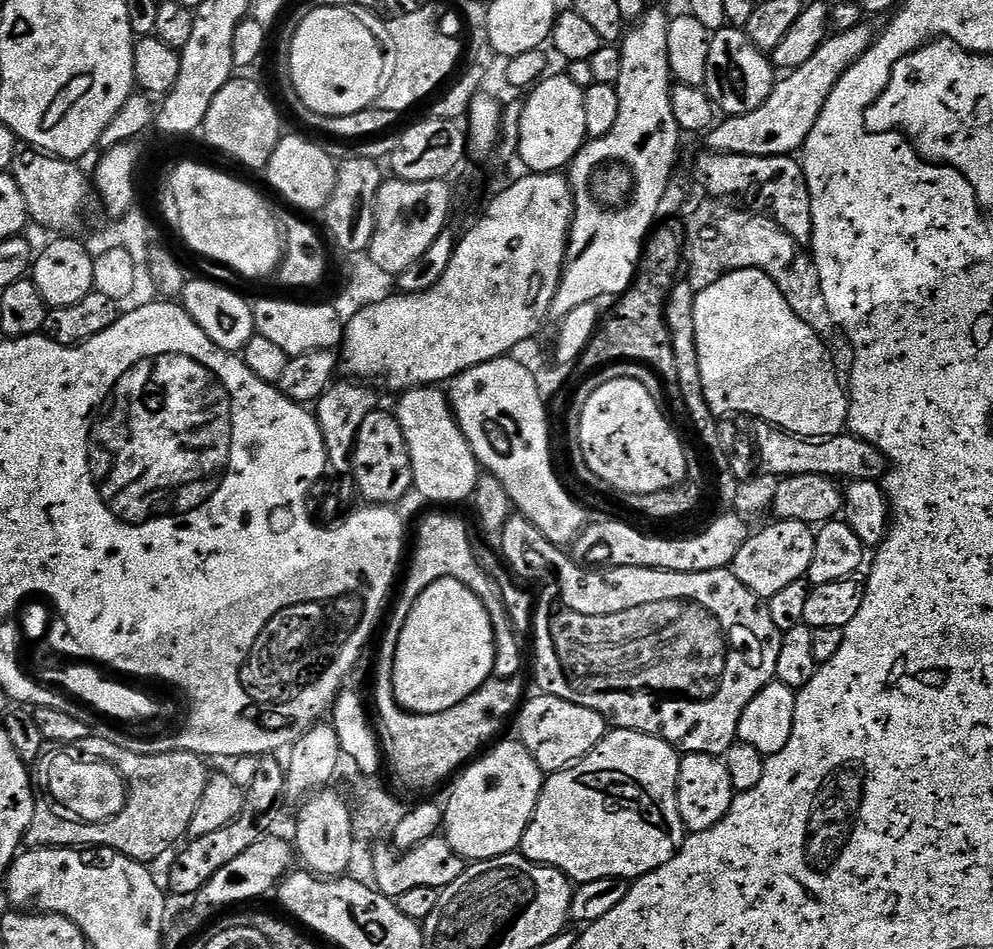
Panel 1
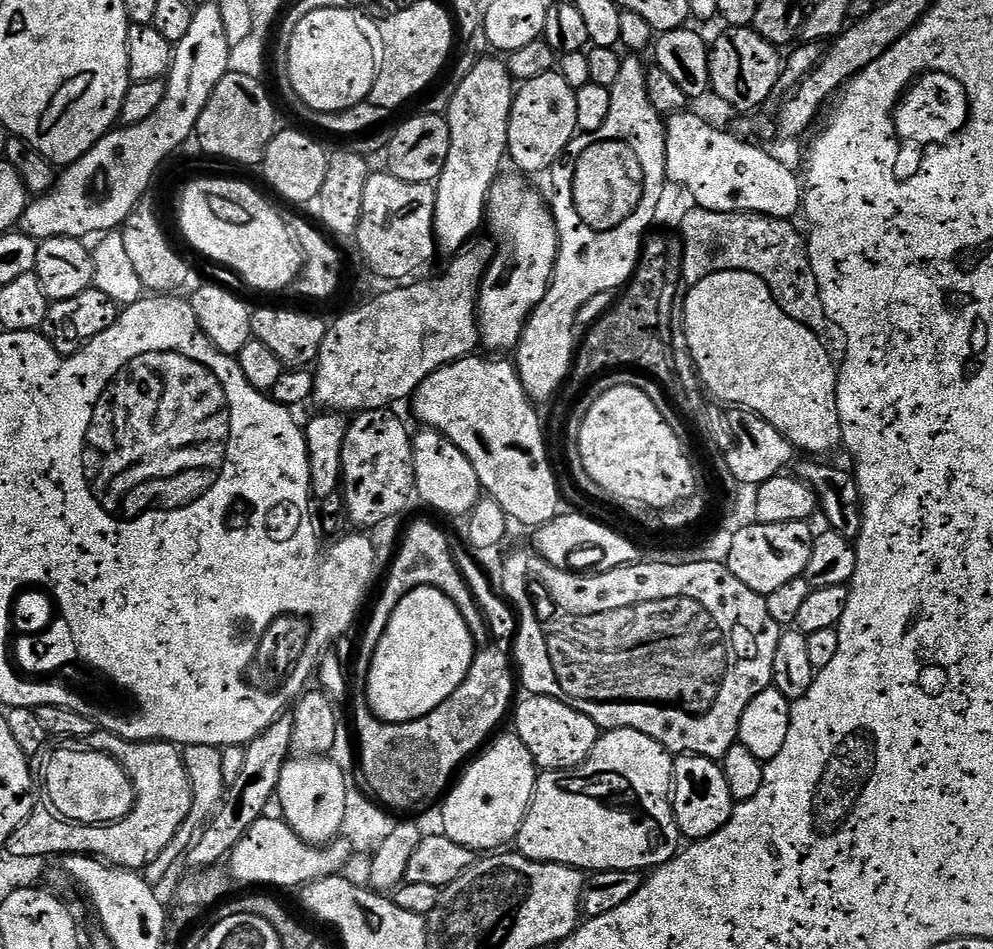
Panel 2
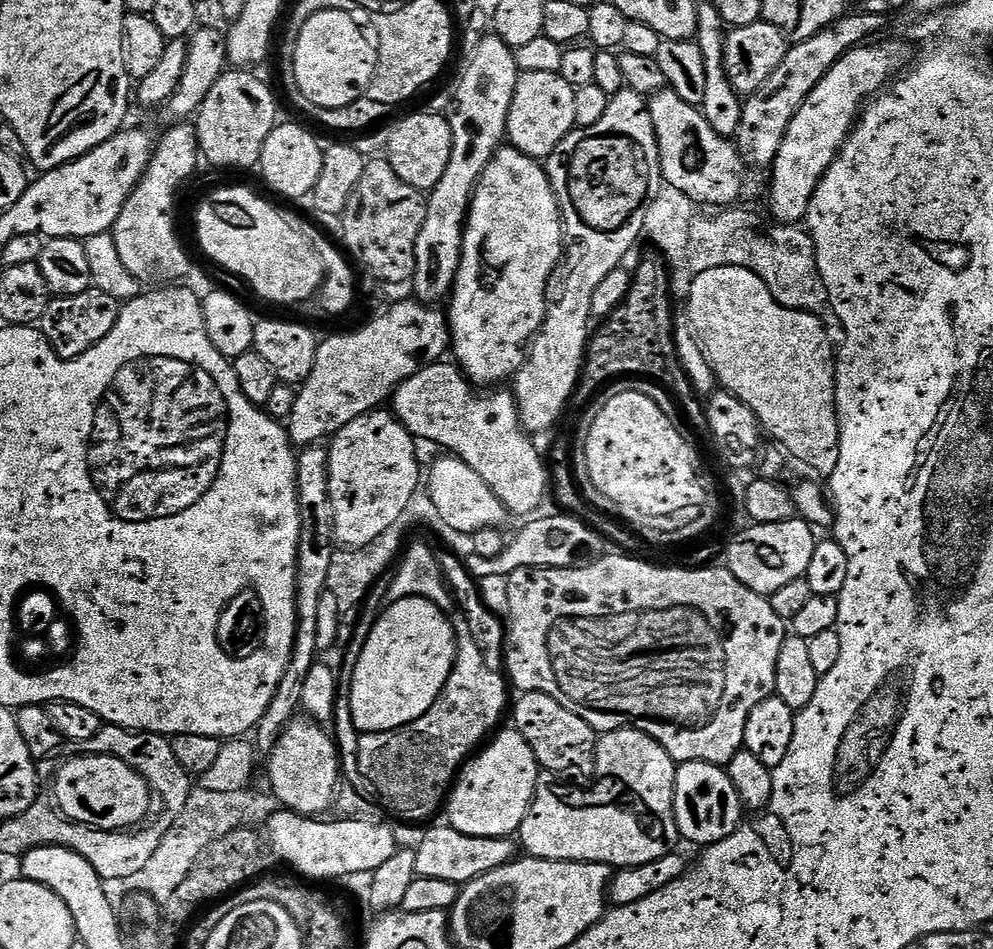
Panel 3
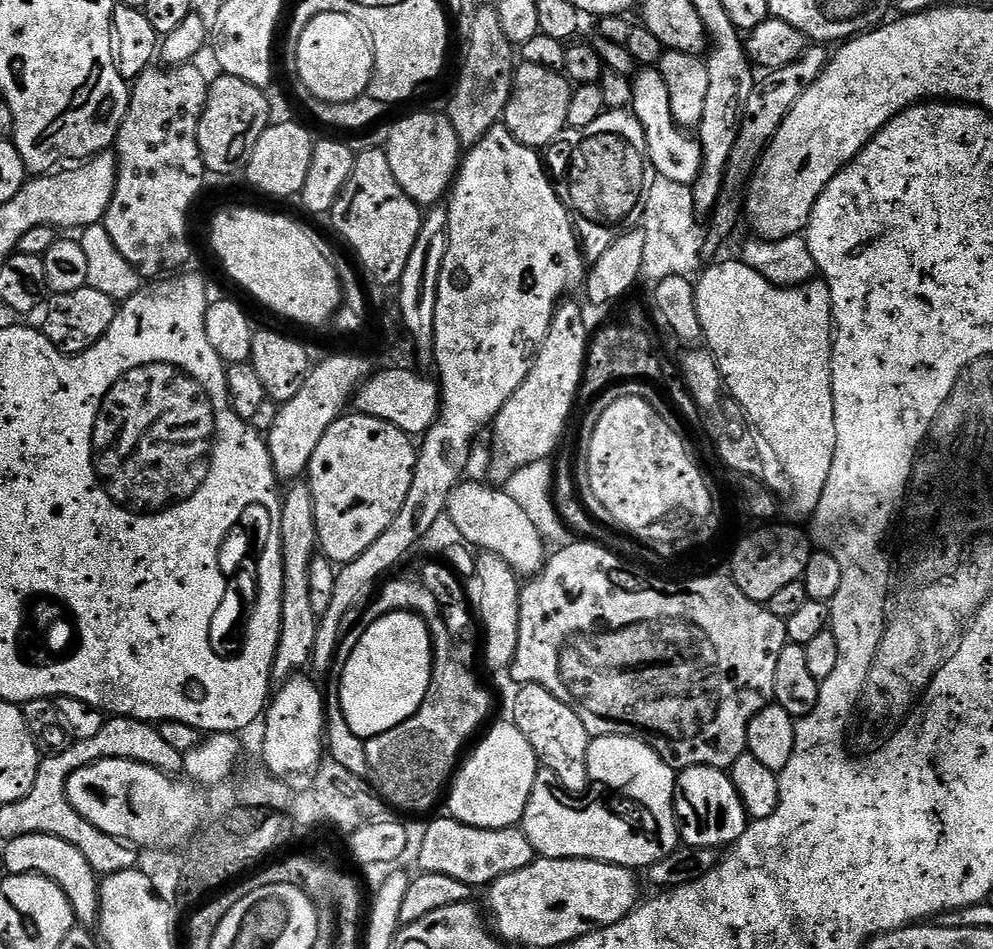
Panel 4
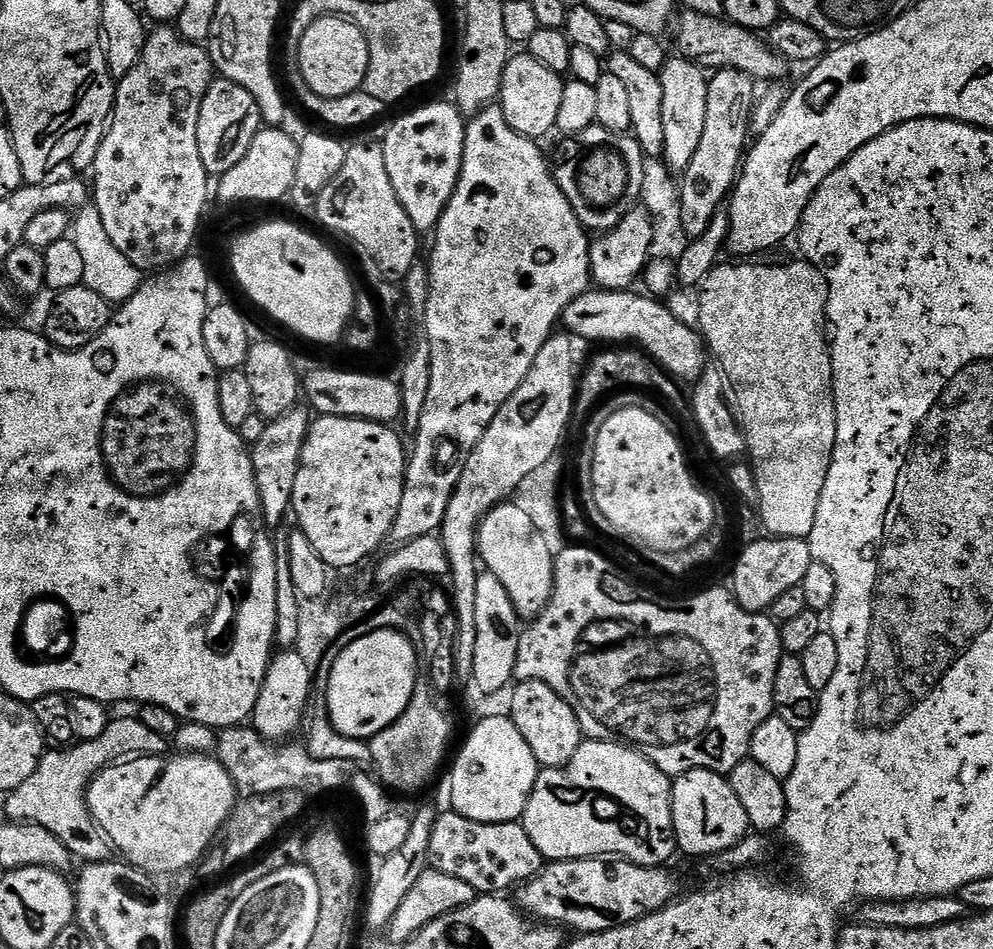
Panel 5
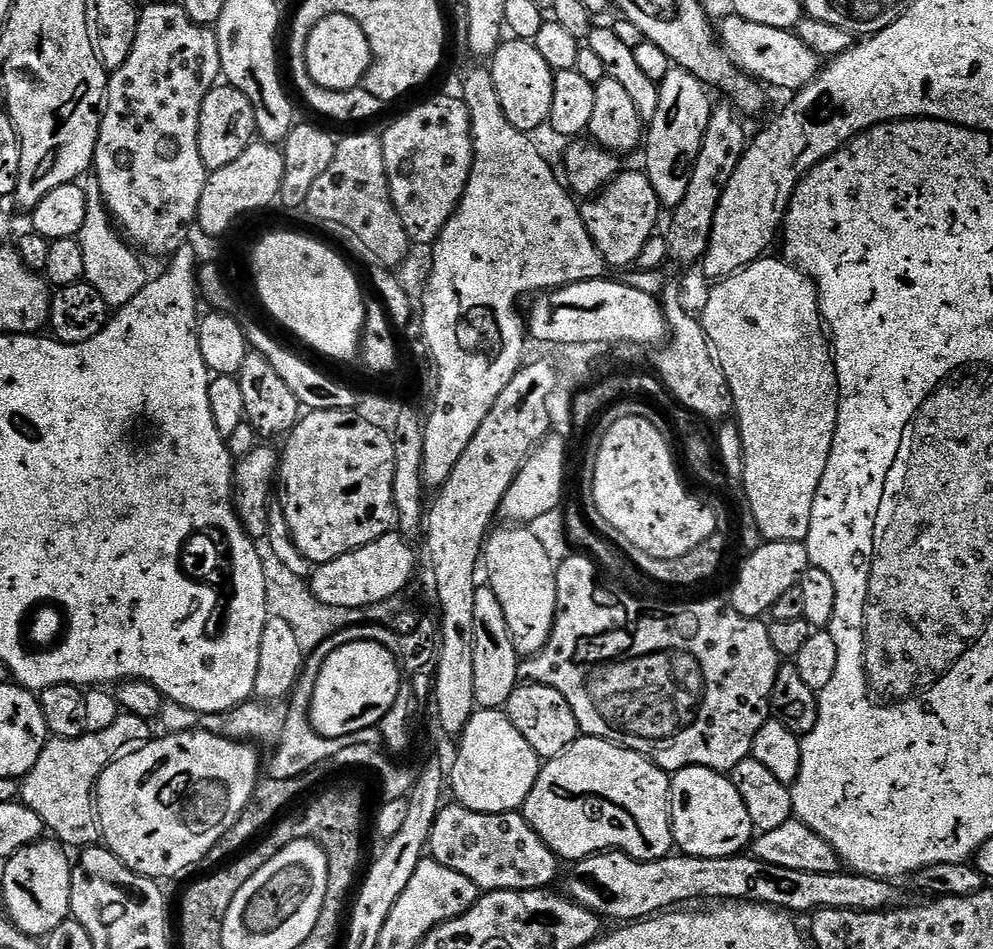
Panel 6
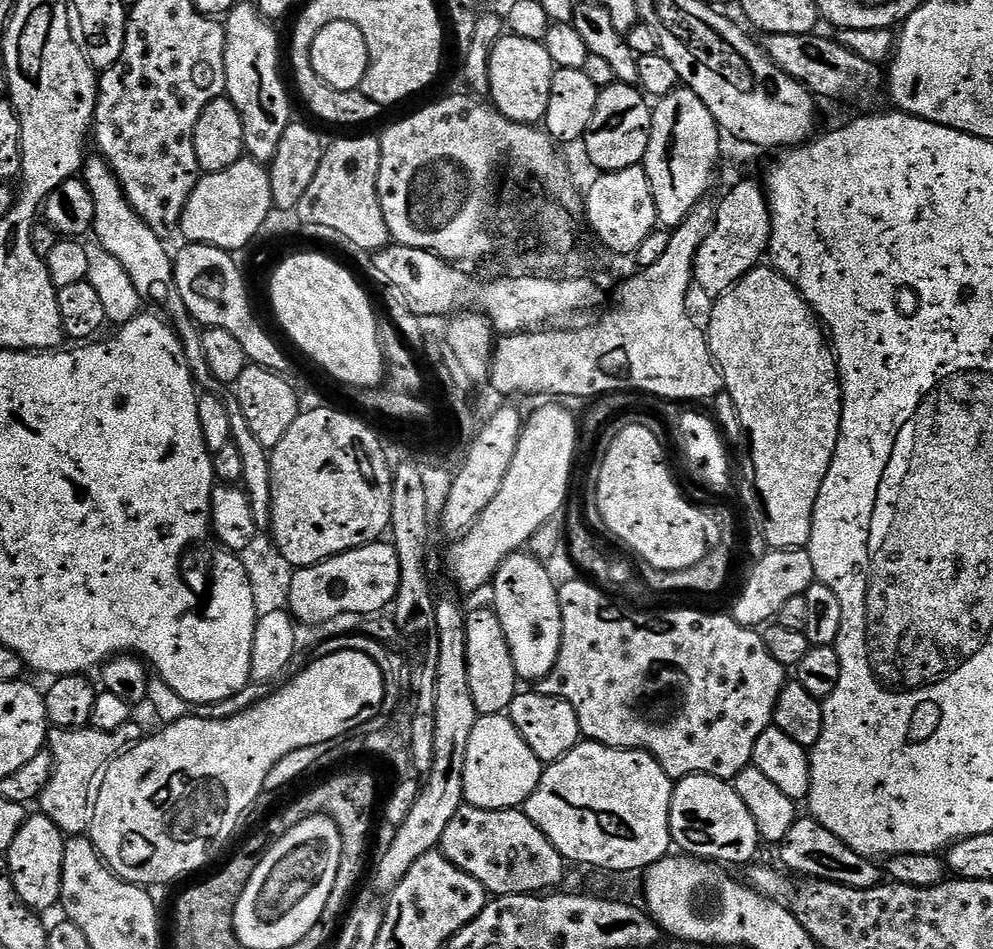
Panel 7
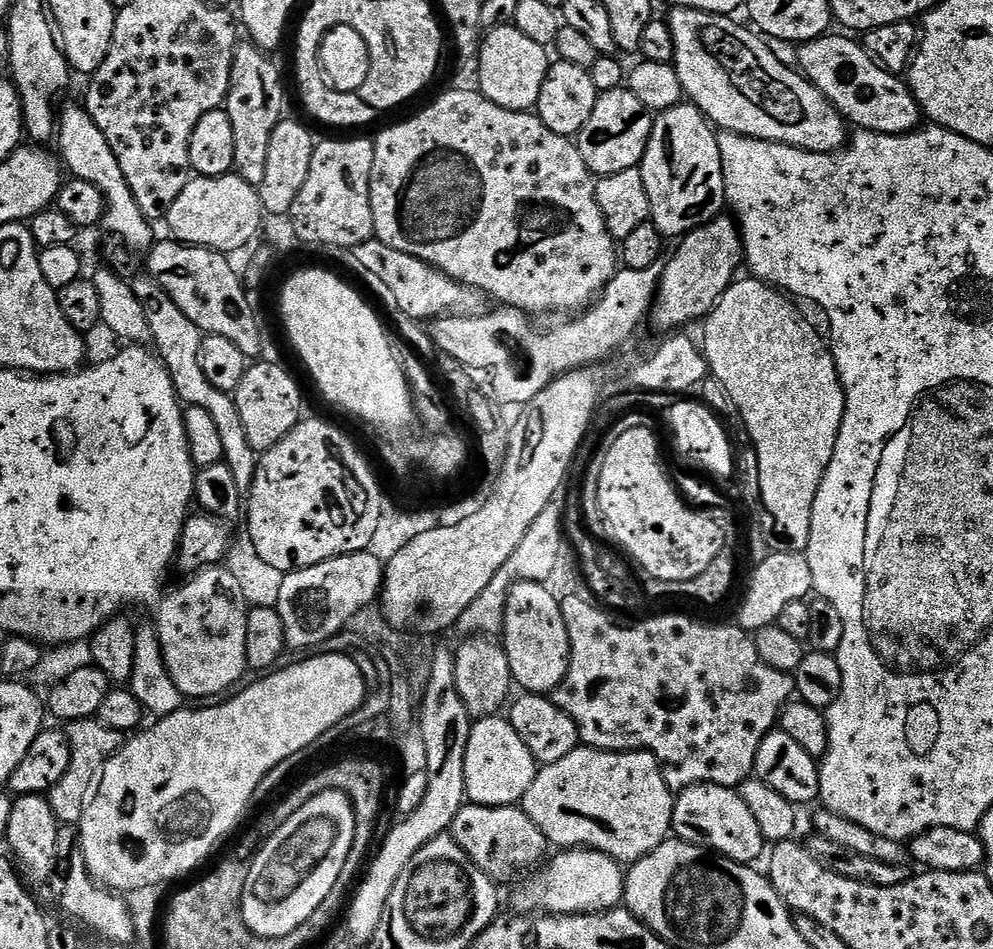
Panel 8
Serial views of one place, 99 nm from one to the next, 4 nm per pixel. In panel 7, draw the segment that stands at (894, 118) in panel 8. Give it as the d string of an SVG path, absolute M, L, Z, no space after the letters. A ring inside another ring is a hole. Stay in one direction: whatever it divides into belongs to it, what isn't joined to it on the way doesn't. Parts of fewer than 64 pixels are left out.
M821 34L807 36L765 35L762 47L770 59L790 78L805 84L817 98L833 96L836 100L868 100L882 88L882 72L879 67L854 54L840 44L839 39L827 40Z

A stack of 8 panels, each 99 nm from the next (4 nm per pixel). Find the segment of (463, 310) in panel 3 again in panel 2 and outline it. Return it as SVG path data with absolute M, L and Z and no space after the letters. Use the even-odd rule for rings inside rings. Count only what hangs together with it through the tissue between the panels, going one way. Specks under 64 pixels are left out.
M501 175L488 195L488 214L486 217L487 231L492 231L496 239L497 256L491 257L484 272L484 281L480 283L480 303L478 316L480 319L480 338L483 347L515 349L520 343L520 336L524 332L524 323L529 314L542 302L548 284L552 280L552 271L556 265L556 251L560 248L560 237L556 235L556 219L552 216L552 209L547 199L543 200L530 185L525 177Z

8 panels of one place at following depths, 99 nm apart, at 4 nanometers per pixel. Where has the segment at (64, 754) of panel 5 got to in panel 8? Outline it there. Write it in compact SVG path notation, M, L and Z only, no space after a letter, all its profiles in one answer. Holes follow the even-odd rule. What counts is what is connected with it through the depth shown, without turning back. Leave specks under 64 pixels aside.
M98 718L67 721L66 735L72 747L70 766L66 774L62 774L62 782L58 782L47 793L47 798L60 824L79 825L86 814L86 806L98 798L98 786L102 786L106 762L110 762L110 758L122 747L126 736L118 730L110 730L110 726Z

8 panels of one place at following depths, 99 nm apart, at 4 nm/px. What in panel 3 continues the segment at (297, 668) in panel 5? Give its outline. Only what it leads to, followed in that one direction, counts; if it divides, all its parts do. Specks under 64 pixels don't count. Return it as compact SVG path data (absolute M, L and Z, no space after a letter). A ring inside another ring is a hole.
M297 715L292 720L286 730L278 738L278 742L273 746L268 760L268 780L270 791L277 797L279 803L289 812L297 812L300 816L311 816L320 818L325 815L324 811L333 807L336 799L336 790L342 780L340 754L337 751L337 743L331 735L328 736L323 727L307 715Z

